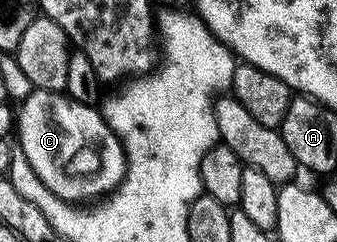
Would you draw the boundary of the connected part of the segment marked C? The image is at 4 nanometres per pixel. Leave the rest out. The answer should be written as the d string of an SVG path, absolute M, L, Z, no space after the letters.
M47 89L31 91L16 113L17 137L22 144L19 145L20 152L28 159L32 171L36 171L39 179L58 197L78 199L81 193L90 193L97 185L102 195L109 194L117 189L126 173L126 154L105 117L95 106L76 103L62 93L49 93Z

